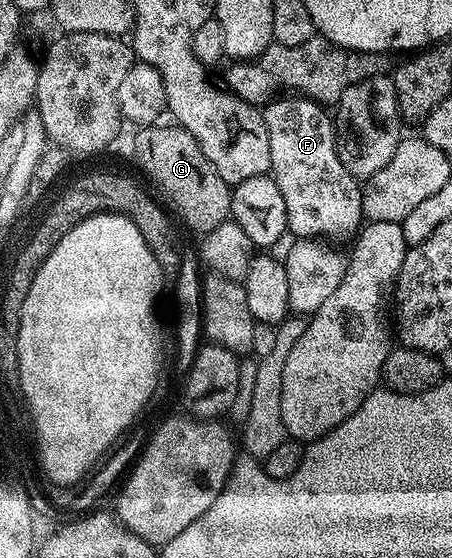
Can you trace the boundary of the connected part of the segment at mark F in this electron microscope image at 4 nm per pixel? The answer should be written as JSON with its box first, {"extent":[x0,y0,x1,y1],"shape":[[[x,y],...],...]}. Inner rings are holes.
{"extent":[262,94,364,238],"shape":[[[284,94],[269,100],[262,111],[266,134],[270,134],[270,175],[282,190],[282,202],[286,202],[288,231],[296,238],[351,237],[364,220],[364,190],[338,158],[334,120],[324,113],[325,105],[303,94]]]}

